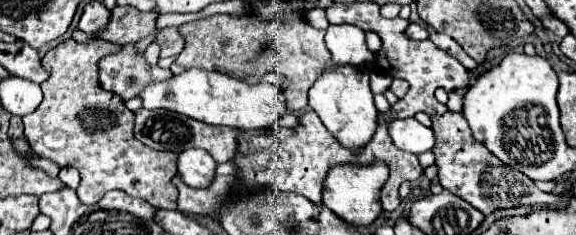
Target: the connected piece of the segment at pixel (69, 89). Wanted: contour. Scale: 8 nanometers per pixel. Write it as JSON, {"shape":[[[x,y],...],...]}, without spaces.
{"shape":[[[73,39],[61,43],[51,49],[43,57],[43,67],[51,73],[49,81],[43,87],[43,101],[37,111],[23,117],[25,135],[31,149],[37,155],[45,155],[59,167],[75,167],[81,173],[81,185],[77,189],[77,197],[85,205],[95,205],[107,191],[119,189],[129,197],[139,197],[151,203],[157,209],[177,209],[177,187],[171,183],[177,171],[177,155],[173,151],[155,151],[133,137],[133,121],[135,115],[125,107],[121,97],[115,93],[107,93],[101,89],[97,81],[97,63],[103,55],[117,53],[121,47],[113,43],[105,43],[99,39],[91,39],[89,43],[77,43]]]}

